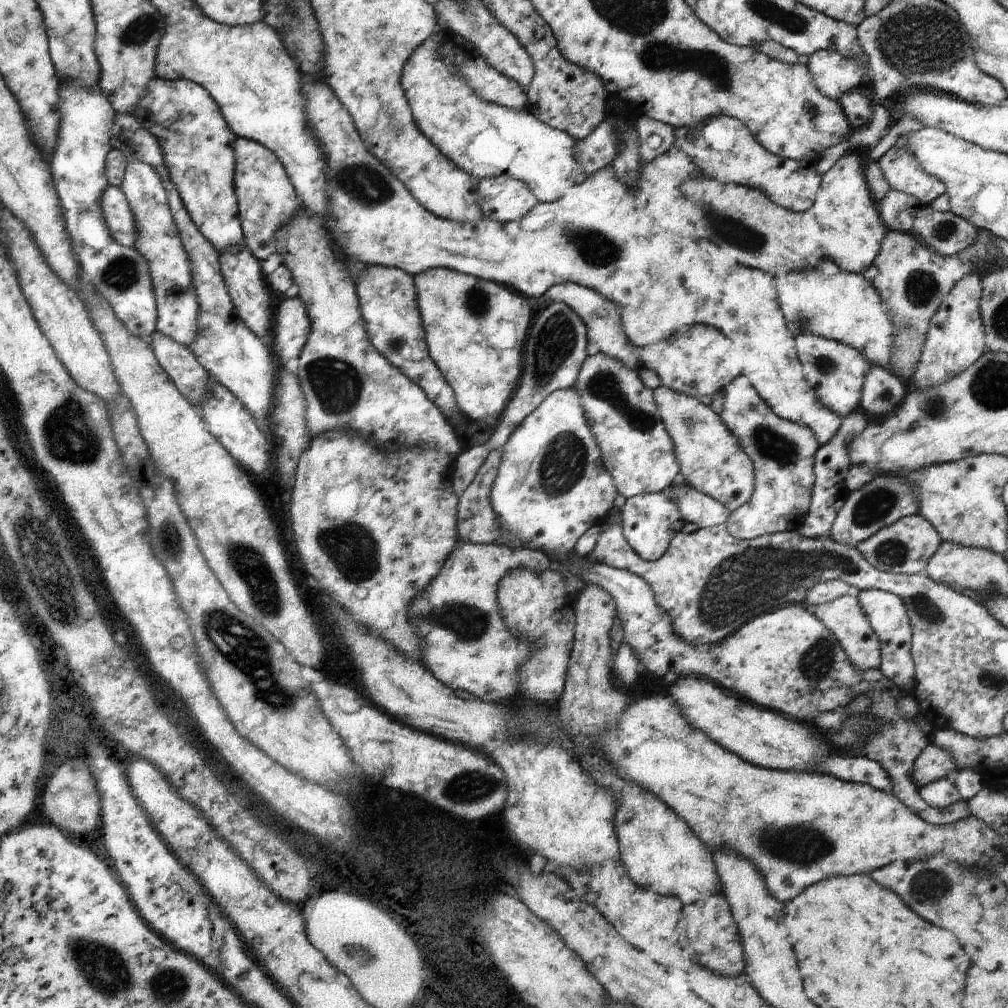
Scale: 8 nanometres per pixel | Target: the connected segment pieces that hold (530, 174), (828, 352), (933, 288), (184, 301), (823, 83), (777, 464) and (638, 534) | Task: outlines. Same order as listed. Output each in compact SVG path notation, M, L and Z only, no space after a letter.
M435 35L427 36L407 58L401 70L400 84L417 128L445 158L477 180L507 174L522 181L536 196L539 203L556 202L557 199L568 193L567 182L576 182L586 176L576 160L576 146L573 139L559 130L546 126L538 119L534 119L525 109L511 110L477 98L473 90L465 84L463 78L455 74L453 66L439 56L437 48L439 44L437 44Z
M809 334L796 335L793 345L803 379L822 406L839 418L859 409L862 379L868 374L871 364L857 350L841 342Z
M979 229L975 243L952 256L936 254L909 232L889 230L881 240L875 259L860 276L863 276L877 292L892 321L894 342L889 365L891 372L897 378L902 378L905 382L910 381L920 360L930 319L955 282L965 274L976 272L975 268L979 262L991 265L996 263L1001 254L998 247L990 240L990 236L988 231Z
M133 161L126 164L119 188L134 218L136 235L131 247L147 261L156 301L155 328L175 342L188 346L196 332L196 318L202 314L191 286L190 262L181 246L162 182L151 165Z
M822 49L808 57L808 72L813 86L831 100L839 101L839 96L857 87L861 76L868 72L867 62L861 58L844 58L835 50Z
M733 373L733 381L715 392L708 406L736 439L739 447L752 463L754 472L752 494L745 504L728 512L729 517L723 525L725 531L738 540L750 540L780 531L796 531L799 524L803 523L810 504L811 488L814 484L812 467L815 452L818 450L815 436L805 426L781 419L773 414L742 375Z
M678 473L672 485L659 493L636 495L625 500L620 511L620 526L628 546L643 561L655 561L667 550L673 536L682 530L684 521L679 516L675 504L670 500L670 490L685 484L683 476Z

